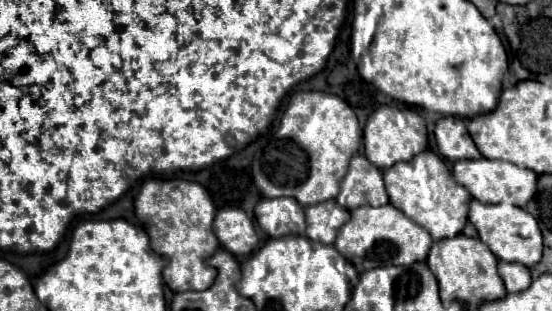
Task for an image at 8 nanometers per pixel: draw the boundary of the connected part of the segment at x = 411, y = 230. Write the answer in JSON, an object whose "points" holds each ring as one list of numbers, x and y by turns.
{"points":[[359,206,351,212,351,220,341,226,335,248,357,268,357,272,365,272,379,266,407,266,413,262,423,262,429,254,431,234,407,218,399,208,385,206]]}

